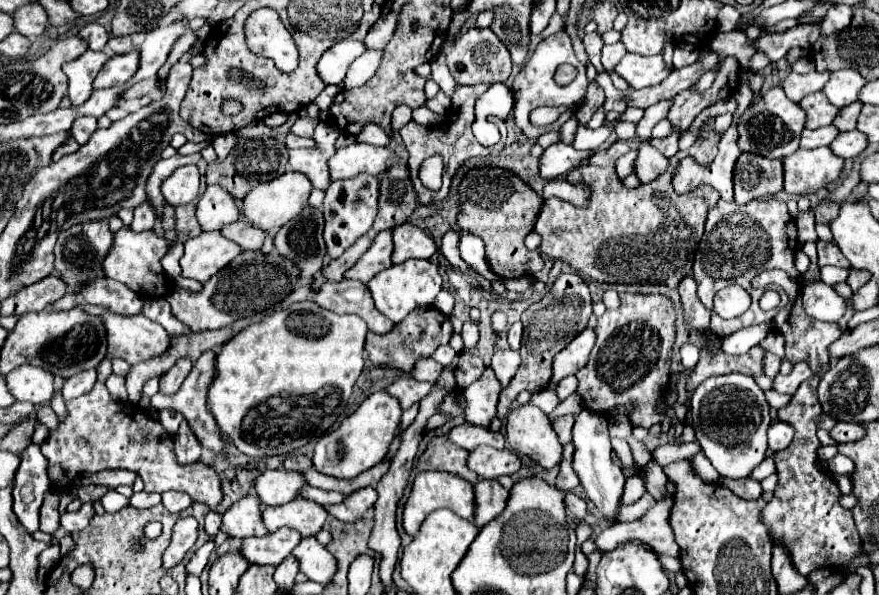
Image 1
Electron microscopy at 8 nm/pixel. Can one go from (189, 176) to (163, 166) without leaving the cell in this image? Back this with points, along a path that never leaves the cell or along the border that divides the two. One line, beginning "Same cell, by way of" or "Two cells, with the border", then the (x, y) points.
Two cells, with the border (165, 200), (165, 197), (162, 195), (161, 192), (162, 183), (176, 169), (179, 169), (180, 167), (186, 165), (196, 165)

